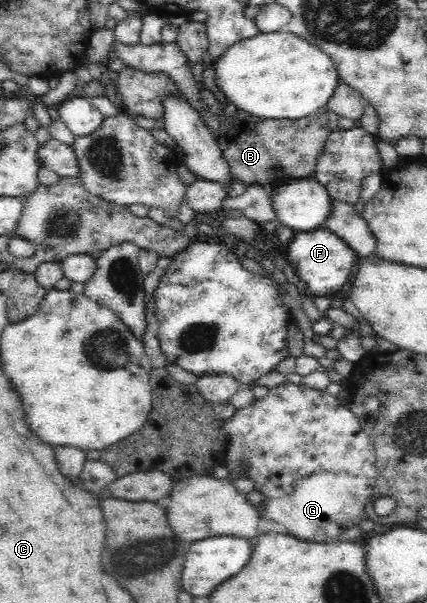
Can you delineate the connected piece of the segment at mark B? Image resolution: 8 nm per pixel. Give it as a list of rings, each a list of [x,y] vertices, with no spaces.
[[[326,105],[301,119],[259,119],[243,111],[239,114],[239,111],[230,126],[222,125],[218,144],[223,158],[236,181],[247,183],[247,187],[258,183],[270,194],[281,181],[313,178],[317,157],[323,151],[327,136],[339,130],[339,116]]]

